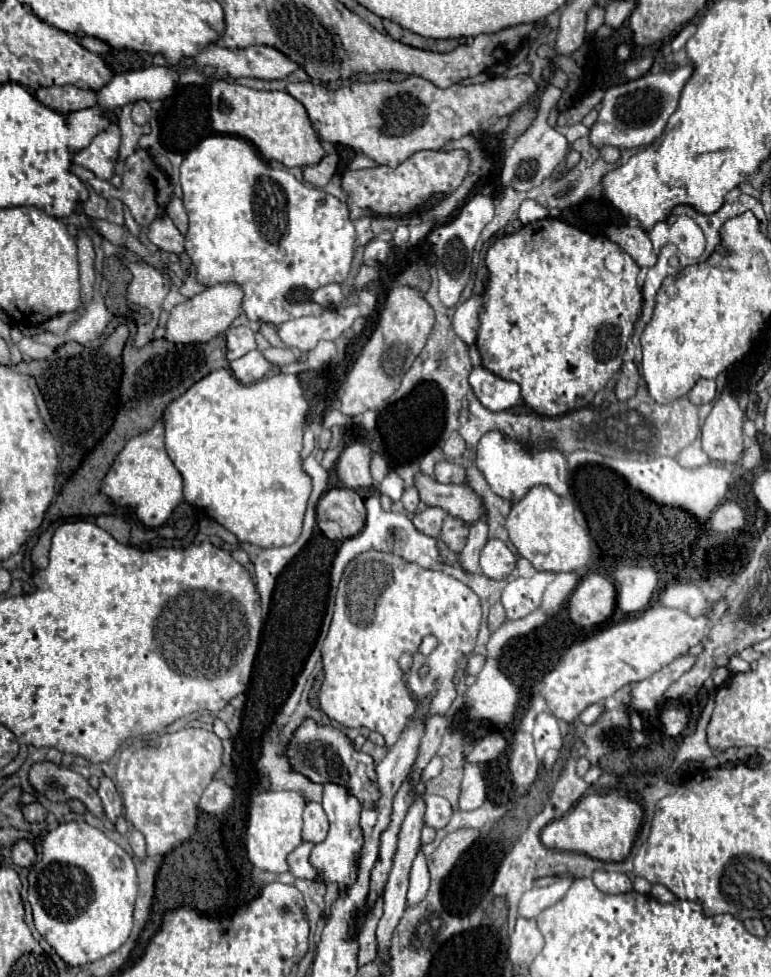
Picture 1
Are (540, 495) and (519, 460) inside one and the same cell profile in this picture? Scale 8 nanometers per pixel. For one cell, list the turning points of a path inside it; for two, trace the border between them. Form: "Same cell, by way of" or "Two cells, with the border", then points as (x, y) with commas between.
Two cells, with the border (514, 503), (521, 500), (531, 488), (542, 485), (548, 486), (555, 494), (564, 496)

